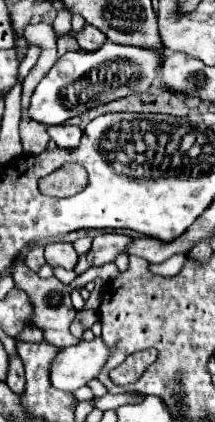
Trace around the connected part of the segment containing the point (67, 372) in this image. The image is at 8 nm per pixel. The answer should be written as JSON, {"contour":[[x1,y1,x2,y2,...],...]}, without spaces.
{"contour":[[102,336,80,340,58,352,50,368,50,382,58,390,74,392,100,374,106,358,110,358,110,346,106,346]]}

